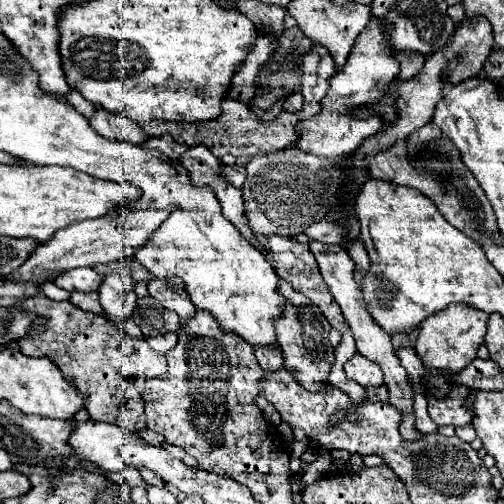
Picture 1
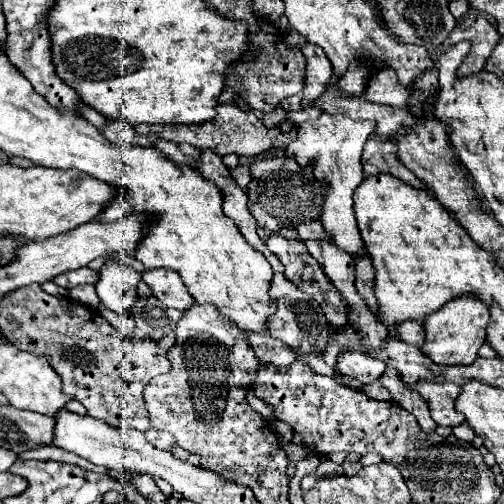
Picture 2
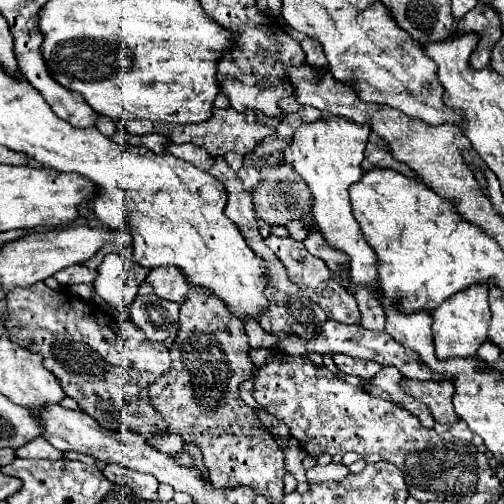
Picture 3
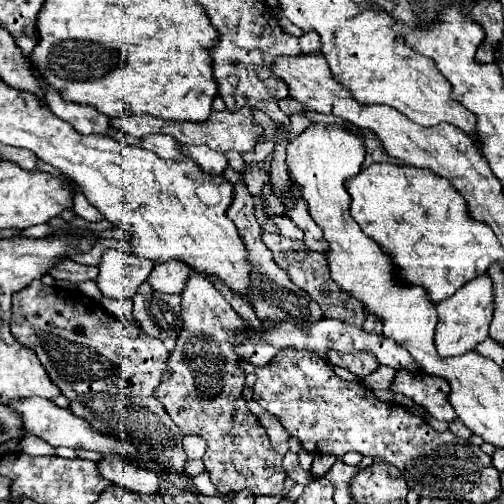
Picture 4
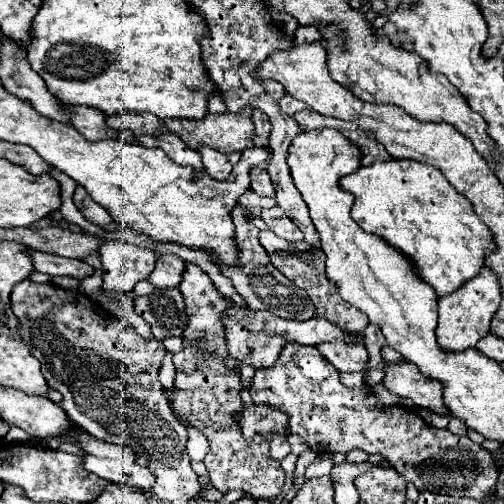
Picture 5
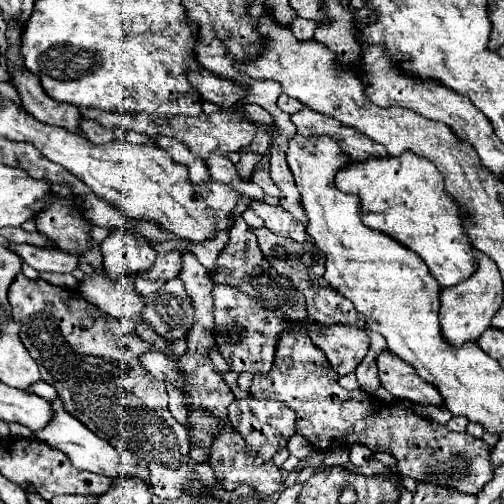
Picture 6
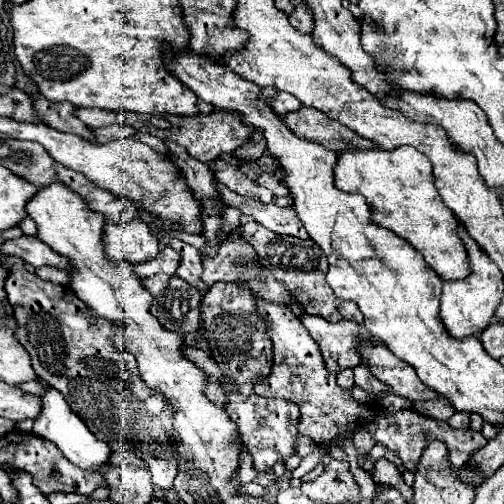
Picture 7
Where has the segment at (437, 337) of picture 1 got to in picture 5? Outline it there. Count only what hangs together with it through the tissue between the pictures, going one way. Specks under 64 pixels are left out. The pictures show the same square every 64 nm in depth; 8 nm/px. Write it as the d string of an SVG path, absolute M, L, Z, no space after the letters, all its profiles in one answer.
M484 266L480 274L464 282L454 294L442 296L438 300L438 306L440 306L440 318L438 318L436 336L440 348L452 352L472 348L480 338L484 338L490 332L490 320L496 314L496 308L500 306L500 282L496 280L496 274L488 266Z

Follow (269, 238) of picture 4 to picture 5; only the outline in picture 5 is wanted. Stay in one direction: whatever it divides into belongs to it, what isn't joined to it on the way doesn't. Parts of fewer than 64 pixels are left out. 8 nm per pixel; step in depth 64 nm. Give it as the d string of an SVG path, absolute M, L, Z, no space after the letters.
M260 230L259 241L261 245L266 249L269 257L270 250L272 250L272 248L278 248L278 246L282 246L282 242L288 242L287 240L276 236L270 230Z

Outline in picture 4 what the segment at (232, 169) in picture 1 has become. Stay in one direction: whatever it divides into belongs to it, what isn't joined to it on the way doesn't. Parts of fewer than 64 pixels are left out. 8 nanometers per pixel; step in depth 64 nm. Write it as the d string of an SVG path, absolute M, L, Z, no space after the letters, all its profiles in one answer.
M246 166L244 168L244 182L246 182L246 188L248 192L252 192L252 196L260 196L266 182L268 182L268 172L258 168L258 166Z

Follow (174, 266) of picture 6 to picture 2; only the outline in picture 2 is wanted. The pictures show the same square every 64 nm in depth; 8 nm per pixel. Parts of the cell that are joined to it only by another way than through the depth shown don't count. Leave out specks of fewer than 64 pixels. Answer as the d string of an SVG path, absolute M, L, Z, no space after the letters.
M156 268L156 272L144 272L142 280L152 288L152 294L162 300L166 306L184 312L192 306L192 296L184 288L184 282L170 268Z

